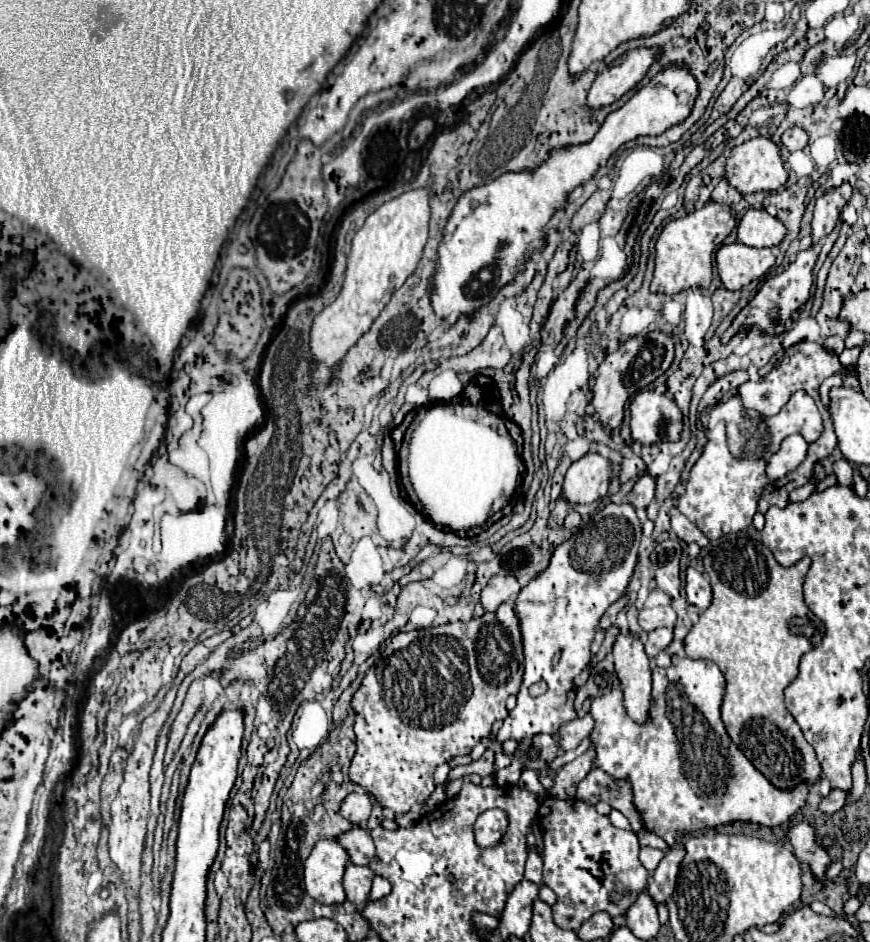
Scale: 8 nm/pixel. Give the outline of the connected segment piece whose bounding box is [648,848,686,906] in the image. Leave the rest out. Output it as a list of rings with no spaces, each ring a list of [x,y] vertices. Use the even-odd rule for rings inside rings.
[[[674,848],[670,852],[666,852],[666,856],[660,860],[658,868],[654,870],[652,882],[648,884],[648,894],[654,900],[654,904],[666,904],[674,892],[676,886],[676,876],[678,876],[678,868],[684,856],[684,848]]]

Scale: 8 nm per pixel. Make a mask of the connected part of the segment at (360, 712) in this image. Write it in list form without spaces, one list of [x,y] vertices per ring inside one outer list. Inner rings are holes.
[[[512,600],[502,604],[496,612],[486,612],[468,622],[398,632],[382,650],[382,682],[374,682],[372,666],[352,698],[356,712],[356,754],[348,770],[350,780],[374,794],[378,804],[394,810],[394,814],[406,814],[414,806],[422,806],[434,792],[436,766],[454,756],[468,754],[490,734],[496,720],[508,716],[506,698],[518,692],[522,674],[522,634]]]

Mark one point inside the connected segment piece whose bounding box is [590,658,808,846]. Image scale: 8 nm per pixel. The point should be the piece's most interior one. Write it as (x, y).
(668, 765)

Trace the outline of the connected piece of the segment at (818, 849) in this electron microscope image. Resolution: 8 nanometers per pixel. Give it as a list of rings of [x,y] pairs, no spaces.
[[[800,822],[788,830],[788,844],[792,846],[794,854],[808,864],[816,880],[822,880],[824,872],[828,870],[830,858],[826,850],[818,844],[814,836],[814,828],[808,822]]]

